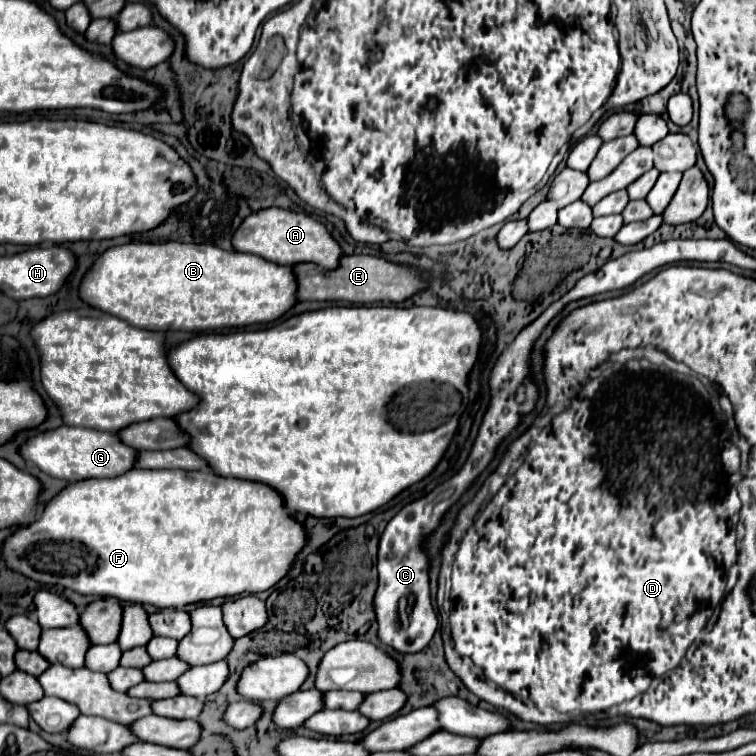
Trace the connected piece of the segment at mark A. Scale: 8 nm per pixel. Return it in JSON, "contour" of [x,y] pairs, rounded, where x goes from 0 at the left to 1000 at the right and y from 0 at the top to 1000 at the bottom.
{"contour":[[[348,275],[343,280],[332,280],[319,294],[313,307],[308,307],[306,323],[311,333],[337,336],[369,352],[388,352],[393,347],[414,347],[419,352],[440,357],[446,354],[446,347],[451,341],[448,323],[438,315],[438,310],[430,304],[427,296],[417,294],[406,283],[372,278],[372,275]]]}

